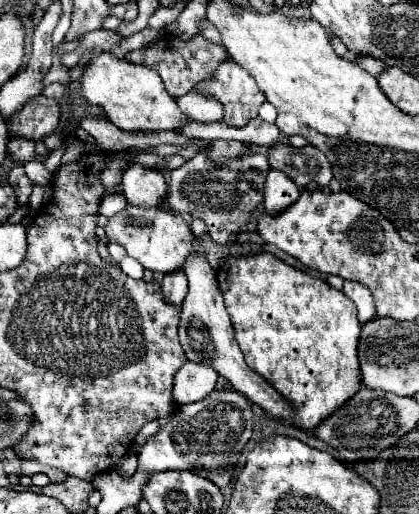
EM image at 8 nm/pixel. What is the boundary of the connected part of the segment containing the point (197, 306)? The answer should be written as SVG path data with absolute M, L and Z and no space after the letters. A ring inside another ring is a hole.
M191 255L185 263L185 275L189 279L189 293L181 305L181 325L179 325L179 341L183 345L183 351L187 355L187 361L203 363L213 367L219 375L223 375L239 393L243 393L247 399L257 403L263 411L267 411L271 417L289 417L293 413L291 403L285 401L267 381L263 381L255 371L251 371L243 359L243 353L235 341L229 315L223 305L223 295L219 293L217 279L213 275L213 269L209 267L207 259L203 255Z

